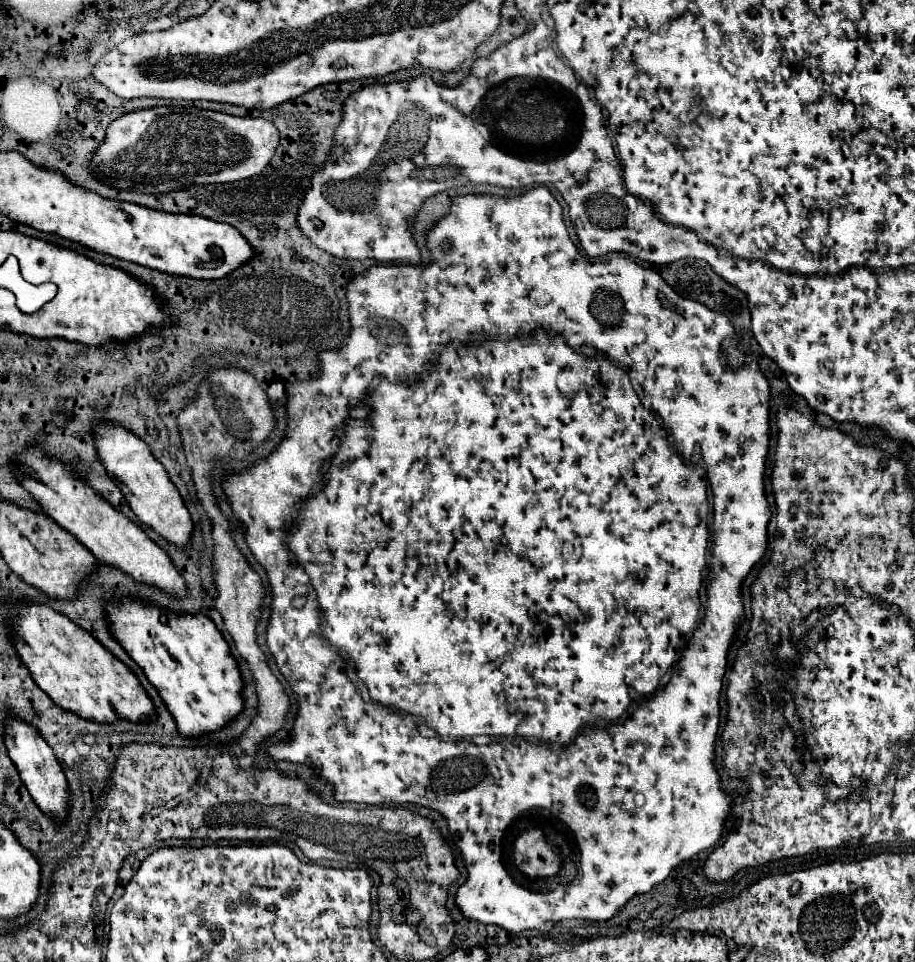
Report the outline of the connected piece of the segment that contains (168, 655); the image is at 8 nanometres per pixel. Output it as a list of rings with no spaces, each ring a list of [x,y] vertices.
[[[122,599],[114,607],[108,607],[108,619],[116,639],[126,649],[126,653],[144,669],[152,685],[156,685],[160,697],[164,699],[168,711],[178,723],[178,733],[186,739],[200,737],[204,733],[214,733],[228,727],[244,711],[244,681],[238,663],[230,655],[230,647],[222,633],[216,629],[206,615],[172,615],[158,607],[152,607],[138,599]]]

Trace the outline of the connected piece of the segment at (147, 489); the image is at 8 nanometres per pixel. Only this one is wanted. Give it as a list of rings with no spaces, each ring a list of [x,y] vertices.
[[[98,423],[94,425],[94,433],[96,433],[98,457],[104,463],[108,475],[114,477],[116,485],[122,489],[136,517],[148,527],[152,527],[164,541],[172,543],[178,549],[186,549],[194,533],[192,517],[176,485],[168,479],[168,473],[164,471],[164,467],[154,459],[148,445],[116,423]]]

